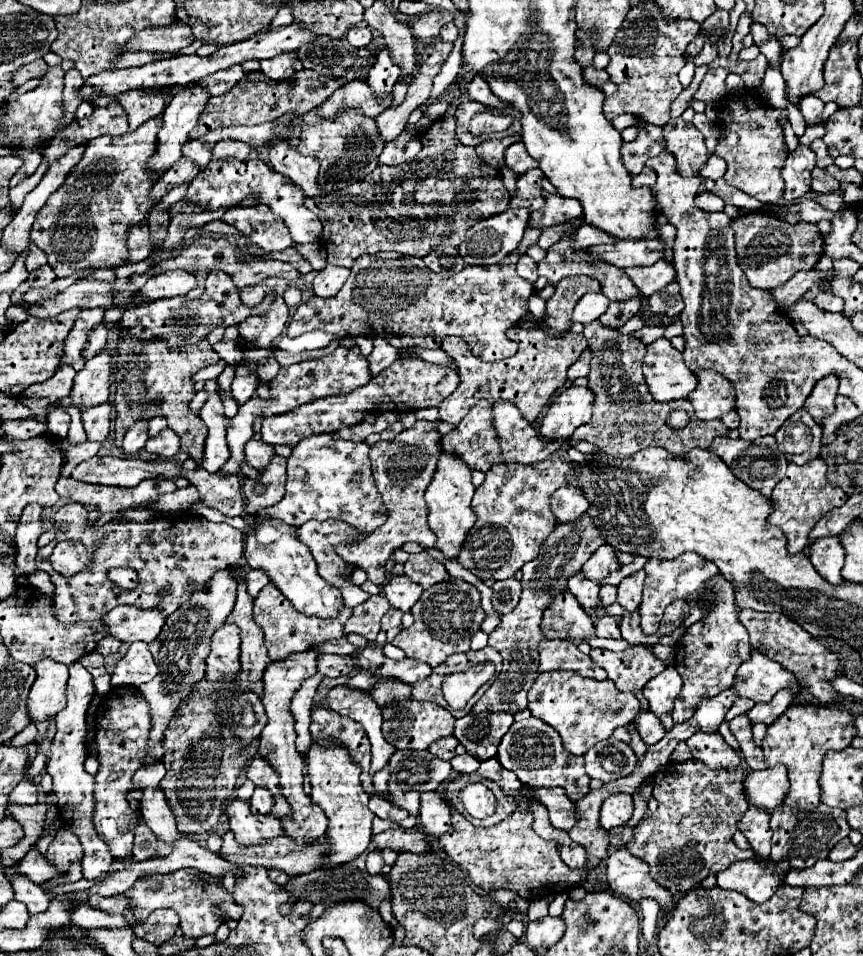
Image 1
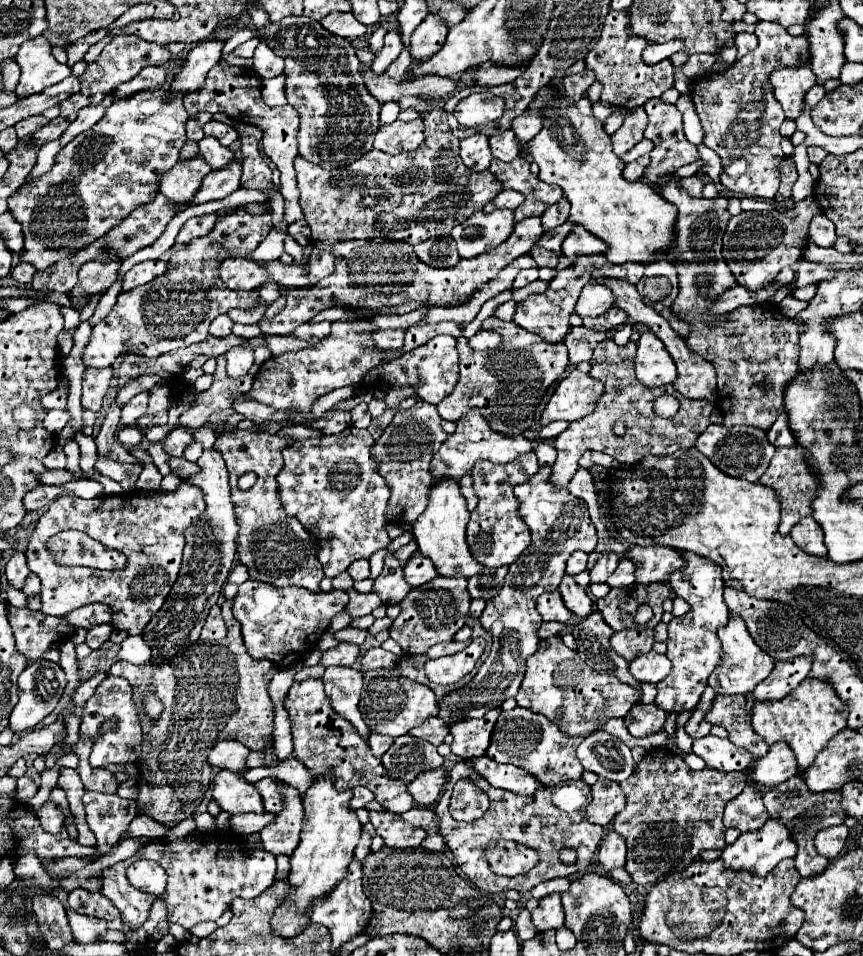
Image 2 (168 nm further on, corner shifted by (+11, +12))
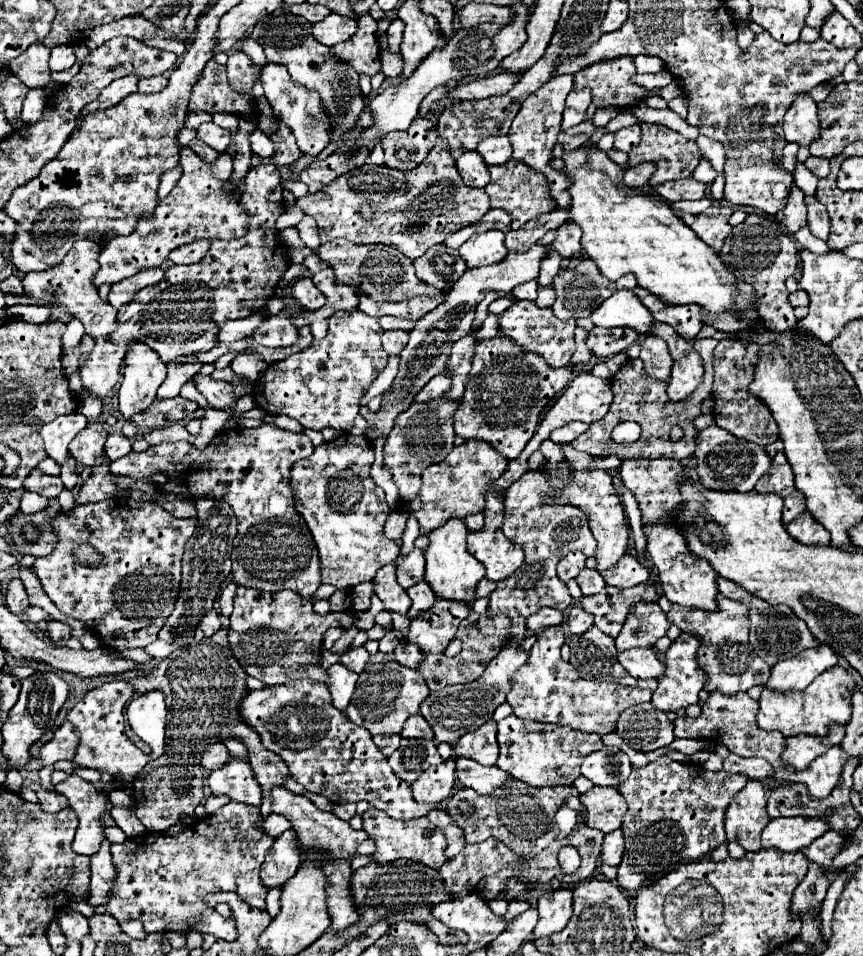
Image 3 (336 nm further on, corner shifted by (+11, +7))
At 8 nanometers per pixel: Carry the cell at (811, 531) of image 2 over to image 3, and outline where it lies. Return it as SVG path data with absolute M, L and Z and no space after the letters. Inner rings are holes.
M809 511L797 515L789 525L787 531L791 537L803 545L829 545L829 531L813 519Z

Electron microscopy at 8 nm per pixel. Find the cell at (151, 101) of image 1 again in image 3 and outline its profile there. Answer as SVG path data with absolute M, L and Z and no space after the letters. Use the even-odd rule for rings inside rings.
M163 75L139 79L139 91L141 93L157 93L157 91L161 91L165 87L167 87L167 77L163 77Z

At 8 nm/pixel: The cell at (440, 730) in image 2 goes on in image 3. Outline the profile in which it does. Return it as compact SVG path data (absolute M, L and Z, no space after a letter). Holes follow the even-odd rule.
M411 715L405 721L401 735L405 739L433 739L433 729L429 727L429 723L425 723L421 715Z

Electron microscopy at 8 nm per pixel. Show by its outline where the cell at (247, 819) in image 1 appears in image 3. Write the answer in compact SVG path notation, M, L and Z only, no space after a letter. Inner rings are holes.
M231 757L221 769L209 773L207 785L213 795L229 795L231 801L255 807L261 805L261 787L247 759Z

